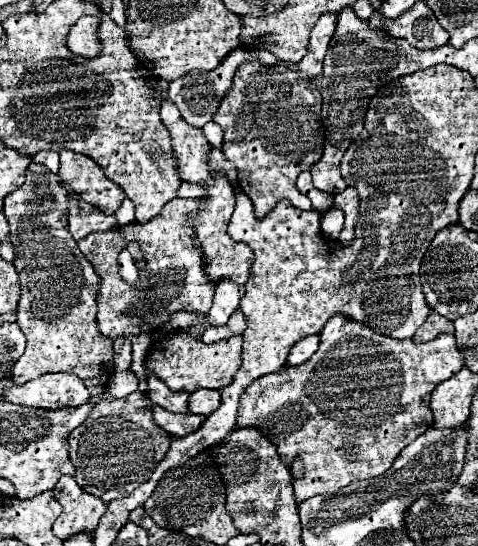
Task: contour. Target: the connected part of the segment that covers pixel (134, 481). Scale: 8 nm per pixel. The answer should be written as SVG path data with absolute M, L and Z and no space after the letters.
M143 372L135 374L139 374L141 380L137 392L121 400L109 398L97 402L87 420L69 434L69 458L77 470L77 484L85 492L101 498L105 504L115 498L129 496L137 486L147 482L171 446L171 434L159 430L153 420L145 394L147 378Z

